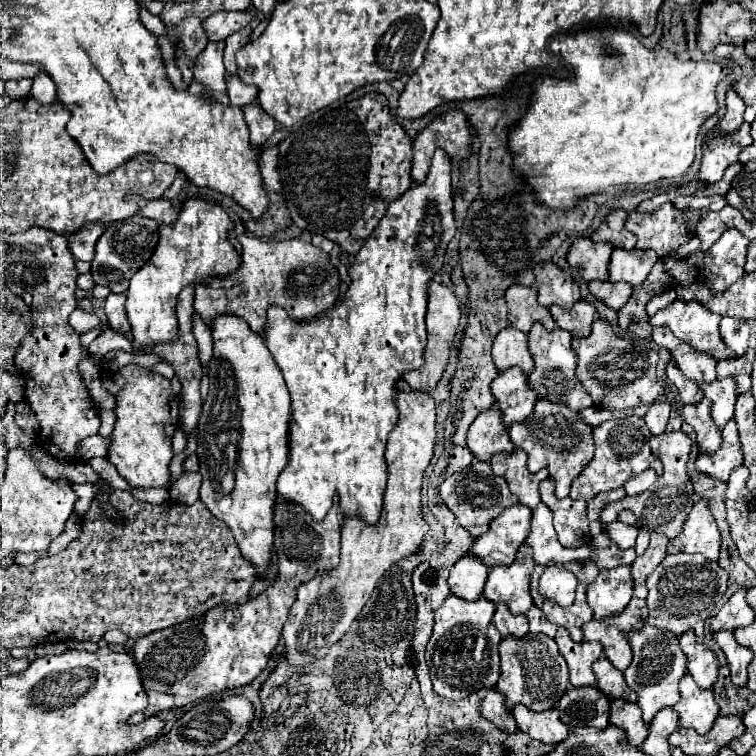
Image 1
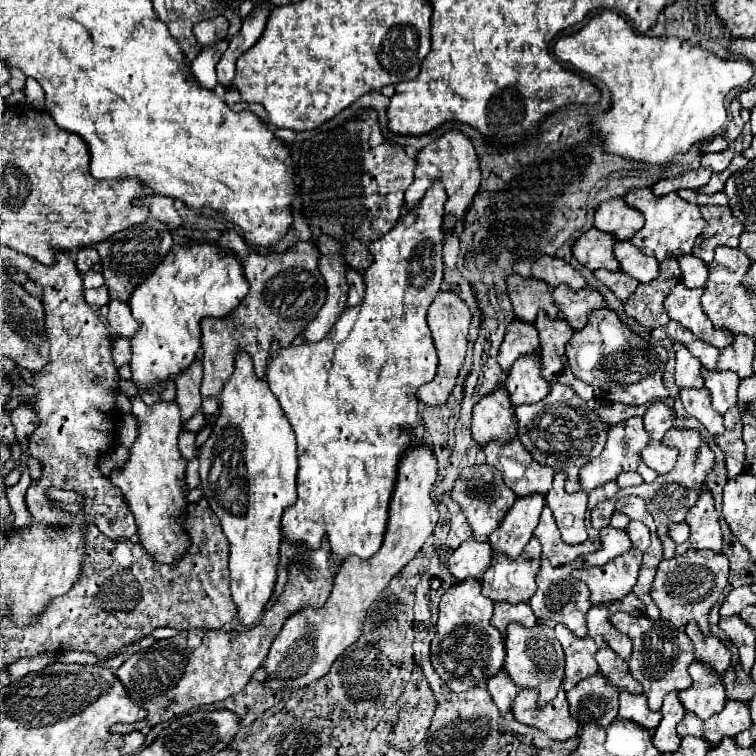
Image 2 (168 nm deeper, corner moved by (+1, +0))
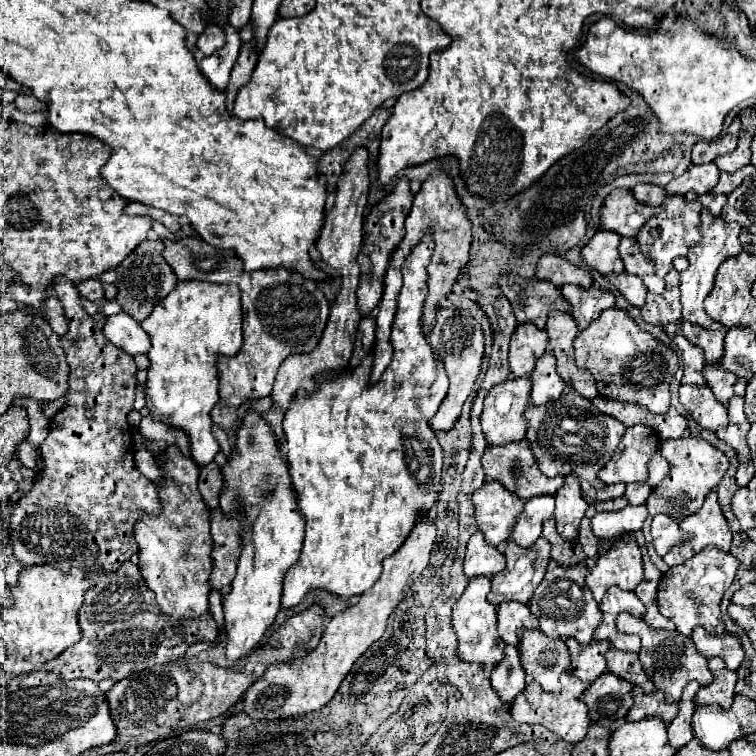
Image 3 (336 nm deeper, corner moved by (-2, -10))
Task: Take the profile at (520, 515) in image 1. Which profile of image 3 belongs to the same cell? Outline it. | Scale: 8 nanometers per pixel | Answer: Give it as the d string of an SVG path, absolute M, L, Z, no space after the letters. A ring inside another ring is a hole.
M535 496L533 500L525 502L525 510L519 516L515 530L511 534L513 542L517 542L523 548L535 544L535 540L541 536L541 524L543 520L553 516L553 508L555 508L553 496Z

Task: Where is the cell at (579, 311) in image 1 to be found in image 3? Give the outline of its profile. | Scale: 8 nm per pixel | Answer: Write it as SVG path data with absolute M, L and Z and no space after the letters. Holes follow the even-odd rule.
M567 284L561 288L561 294L571 302L571 316L575 318L579 330L587 328L593 320L597 320L603 310L615 306L613 292L597 286L581 288Z

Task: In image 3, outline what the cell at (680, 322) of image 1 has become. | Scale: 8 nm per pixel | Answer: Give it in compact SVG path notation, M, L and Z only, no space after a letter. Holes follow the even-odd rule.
M707 208L701 210L701 224L699 230L703 234L703 238L689 248L687 260L689 260L689 268L685 272L681 272L681 304L683 304L683 318L689 320L691 324L703 326L703 328L721 328L715 320L711 320L705 310L703 310L703 300L709 294L709 288L713 288L713 276L717 272L717 268L721 266L721 262L729 256L737 256L737 252L741 252L741 242L739 242L739 232L741 226L737 222L723 222L721 218L713 216Z

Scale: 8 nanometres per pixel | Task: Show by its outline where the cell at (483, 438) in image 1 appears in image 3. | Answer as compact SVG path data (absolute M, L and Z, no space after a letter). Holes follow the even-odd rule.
M515 378L515 380L505 380L501 384L495 384L489 394L485 396L485 406L481 414L481 426L483 434L489 444L507 444L513 440L525 438L527 432L527 418L525 418L525 408L529 406L529 394L531 394L531 378Z

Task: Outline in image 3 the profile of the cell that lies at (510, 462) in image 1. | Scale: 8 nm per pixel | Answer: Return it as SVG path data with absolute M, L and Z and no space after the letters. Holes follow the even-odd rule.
M519 440L519 442L509 442L505 446L487 446L485 454L481 456L481 464L483 470L487 474L487 480L497 480L501 482L511 494L519 496L521 500L531 500L533 496L541 496L541 494L555 494L563 484L563 476L557 478L547 478L541 470L539 464L531 452L531 446L527 440Z

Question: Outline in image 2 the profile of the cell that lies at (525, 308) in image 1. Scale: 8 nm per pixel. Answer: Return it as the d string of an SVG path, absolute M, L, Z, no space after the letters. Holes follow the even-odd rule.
M514 274L506 280L506 284L518 320L532 324L536 320L538 310L544 310L552 320L558 316L558 308L554 306L554 300L550 296L550 286L546 286L546 282Z

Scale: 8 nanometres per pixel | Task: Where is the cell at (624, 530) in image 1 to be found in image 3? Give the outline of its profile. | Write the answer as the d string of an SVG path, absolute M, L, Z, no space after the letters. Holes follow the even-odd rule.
M555 560L549 562L543 584L533 592L529 610L539 618L539 628L551 638L577 638L581 644L593 640L595 628L601 624L599 604L593 600L589 588L585 588L585 564L561 566Z

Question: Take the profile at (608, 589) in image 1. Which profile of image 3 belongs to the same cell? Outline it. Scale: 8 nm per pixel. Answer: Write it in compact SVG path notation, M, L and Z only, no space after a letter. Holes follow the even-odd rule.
M631 532L621 534L615 544L597 560L587 576L587 586L593 598L599 602L609 586L619 586L621 590L635 590L643 580L641 550Z

